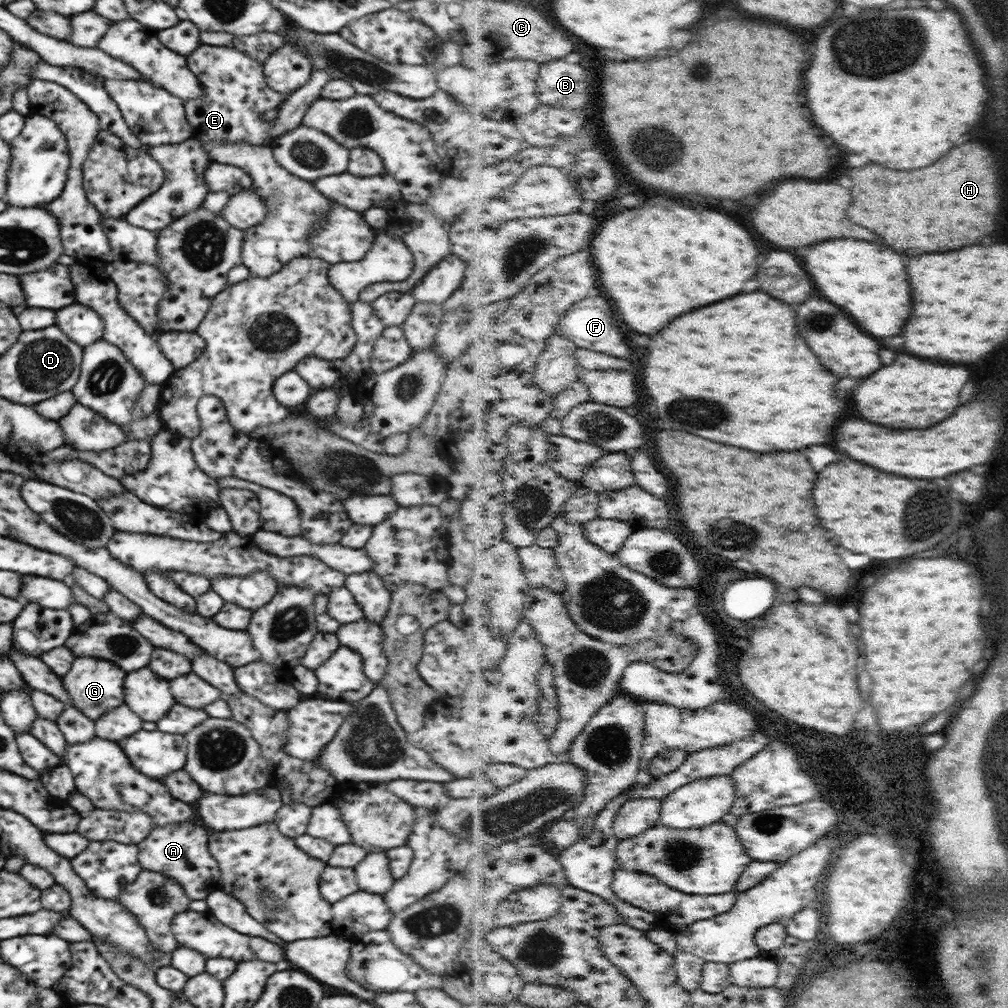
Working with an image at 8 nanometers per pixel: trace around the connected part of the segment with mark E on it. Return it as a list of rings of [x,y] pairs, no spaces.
[[[201,44],[192,54],[186,57],[188,68],[196,75],[200,81],[200,86],[204,89],[204,96],[199,100],[186,100],[185,111],[188,122],[192,125],[194,136],[198,140],[204,141],[248,141],[255,145],[271,144],[270,128],[272,121],[262,119],[262,114],[279,108],[287,99],[287,95],[274,91],[268,83],[263,73],[263,63],[252,58],[250,55],[236,50],[232,47],[212,46]]]

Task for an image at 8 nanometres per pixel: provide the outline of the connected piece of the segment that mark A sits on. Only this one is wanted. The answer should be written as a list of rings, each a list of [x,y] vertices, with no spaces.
[[[190,822],[155,826],[152,834],[148,834],[137,847],[138,862],[142,868],[176,879],[190,900],[204,900],[211,892],[220,891],[220,867],[208,852],[208,832],[204,828]]]

